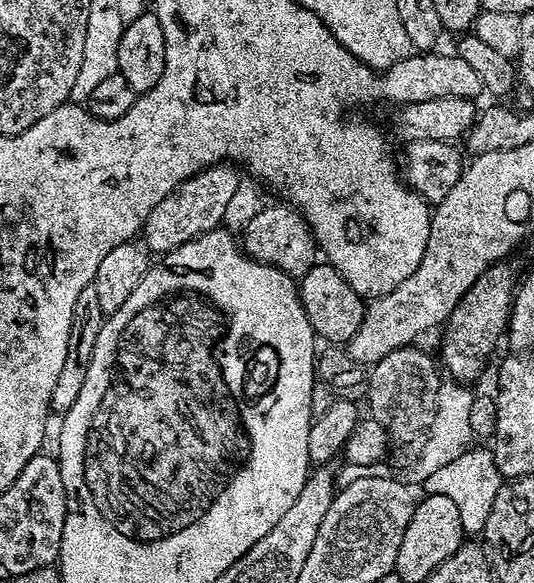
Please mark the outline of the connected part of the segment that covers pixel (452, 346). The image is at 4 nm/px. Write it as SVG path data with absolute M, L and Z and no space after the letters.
M500 260L494 266L488 266L487 272L482 274L475 283L470 286L465 294L461 296L456 303L450 315L447 317L445 325L442 327L443 343L439 346L438 361L441 363L442 369L448 370L450 377L460 384L471 384L471 381L478 376L483 370L483 365L487 362L487 357L495 350L499 338L504 337L508 321L511 316L511 303L513 295L517 289L517 274L515 278L515 270L511 266L506 266L506 261Z

